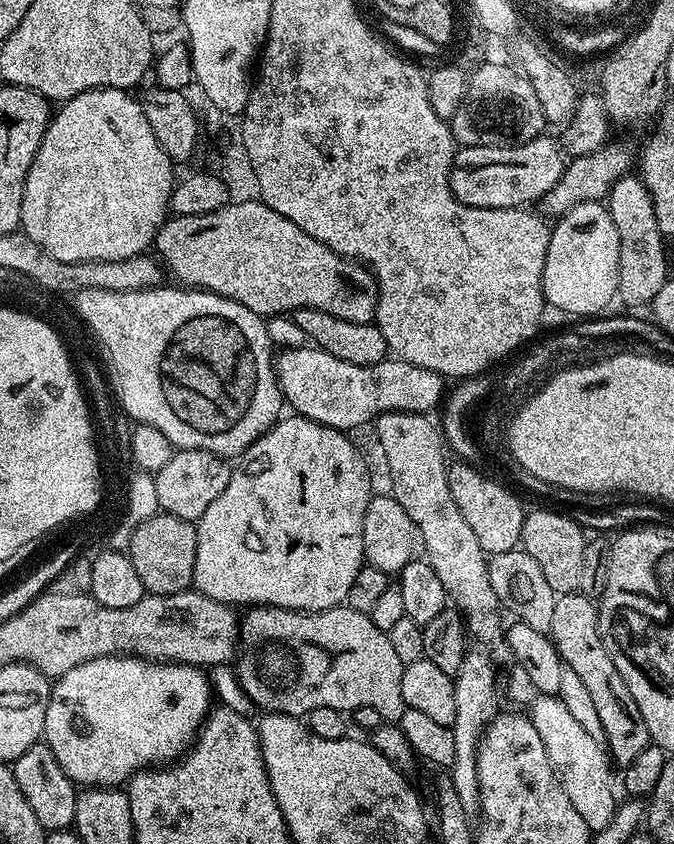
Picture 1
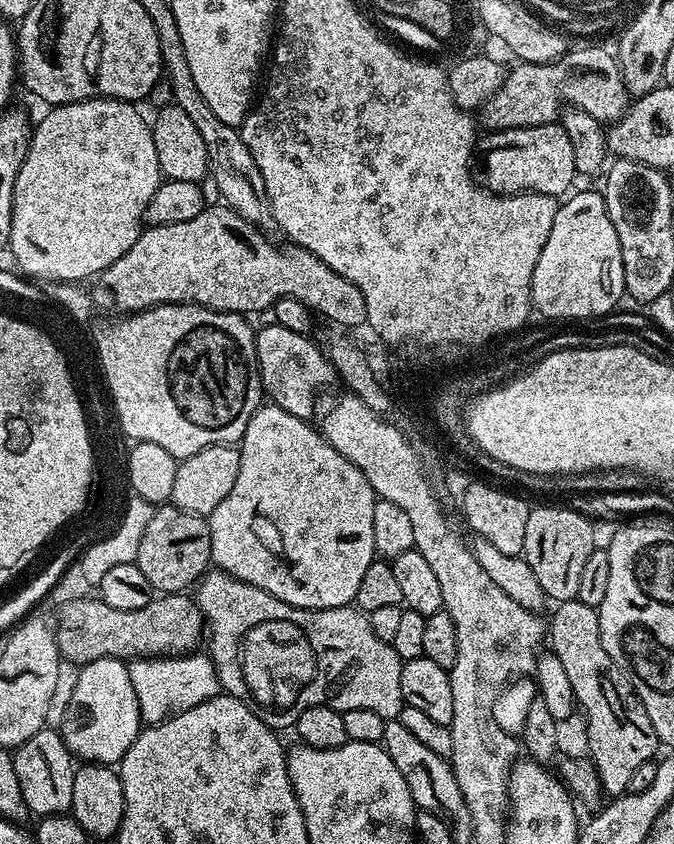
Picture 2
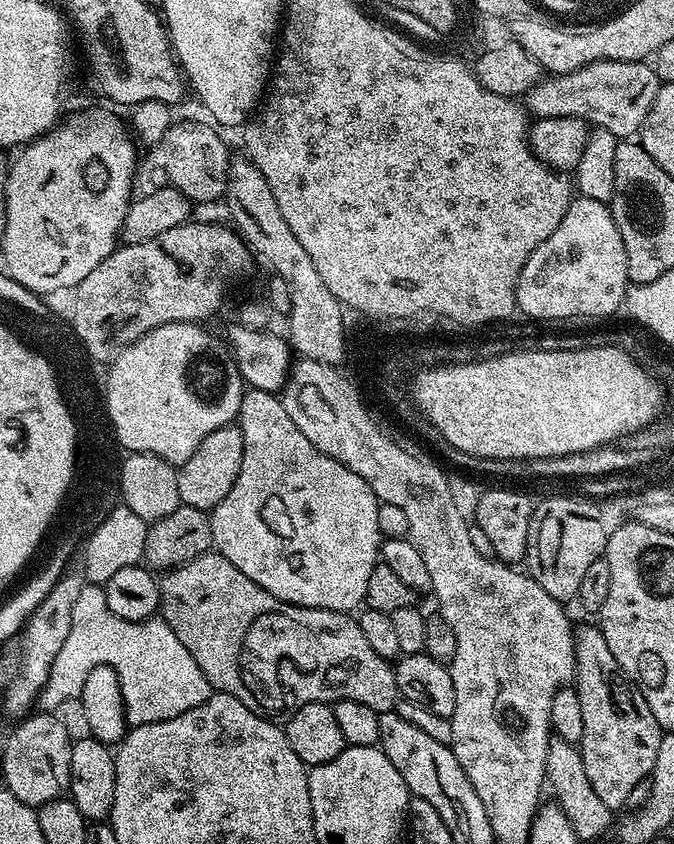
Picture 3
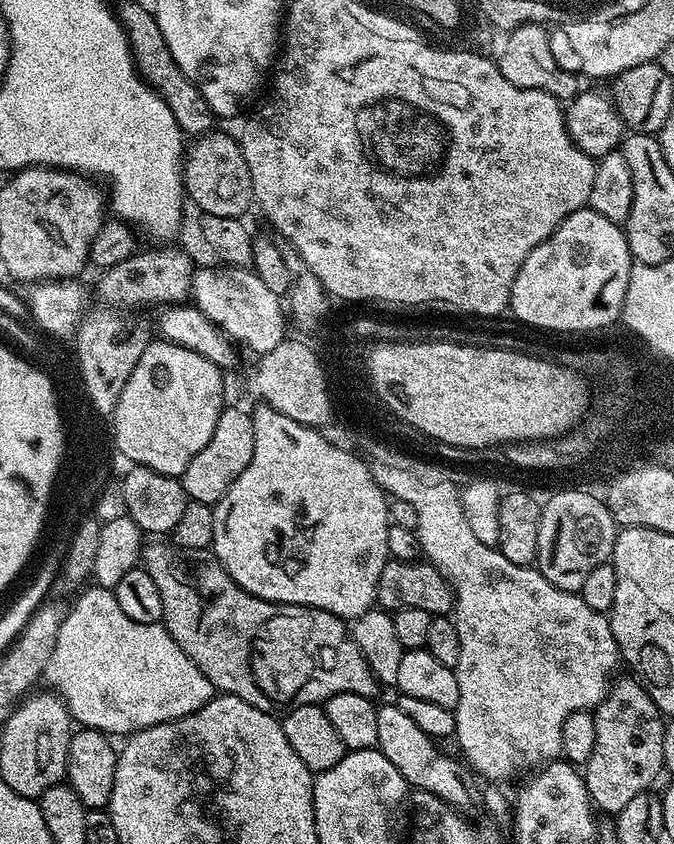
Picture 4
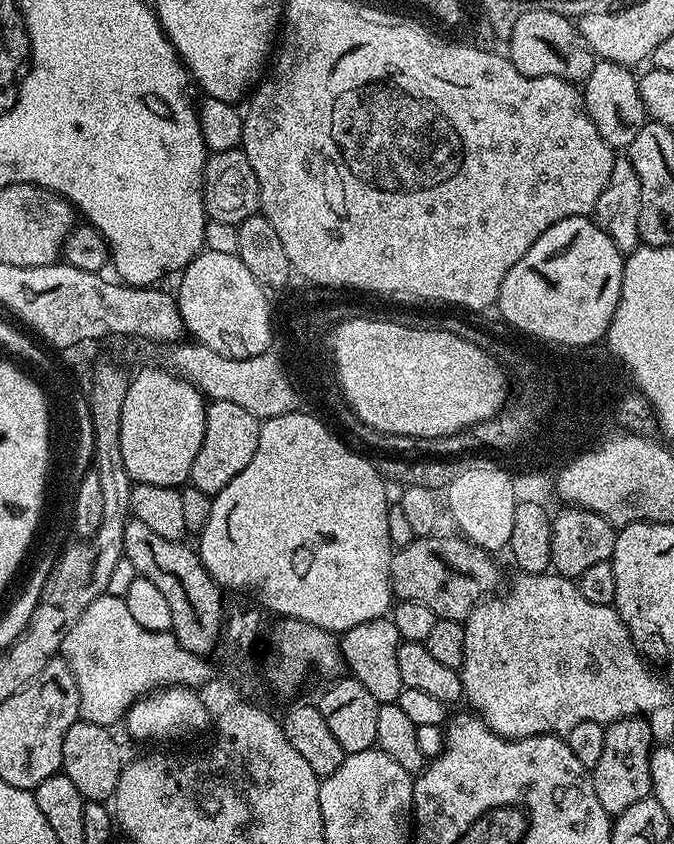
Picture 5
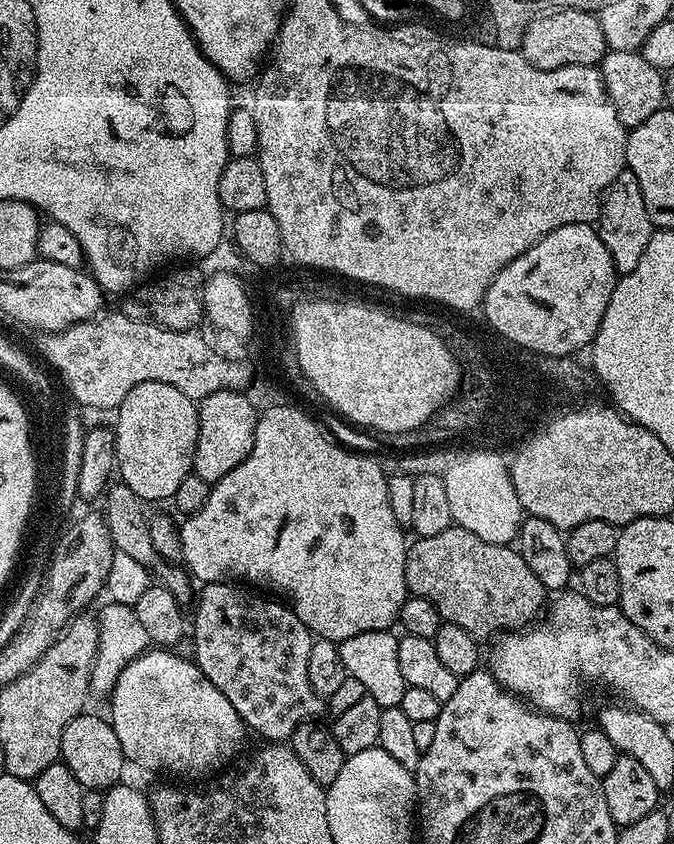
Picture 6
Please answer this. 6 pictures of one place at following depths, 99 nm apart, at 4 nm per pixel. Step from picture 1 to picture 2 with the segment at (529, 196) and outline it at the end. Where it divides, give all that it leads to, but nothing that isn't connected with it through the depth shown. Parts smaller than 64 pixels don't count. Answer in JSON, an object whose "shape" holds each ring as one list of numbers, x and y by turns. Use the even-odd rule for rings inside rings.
{"shape":[[553,122,551,124,543,124,542,126,526,126,525,128,511,128,505,132,492,132,488,137,481,139,478,144,478,160,480,156,480,172,478,168,478,180,483,187,489,192,498,192,501,196,513,196,516,192,537,192,538,194,546,194,557,198,563,197,565,194,573,191,572,183,578,180,578,173,574,166,574,146,570,146,570,138,566,134,563,123]]}

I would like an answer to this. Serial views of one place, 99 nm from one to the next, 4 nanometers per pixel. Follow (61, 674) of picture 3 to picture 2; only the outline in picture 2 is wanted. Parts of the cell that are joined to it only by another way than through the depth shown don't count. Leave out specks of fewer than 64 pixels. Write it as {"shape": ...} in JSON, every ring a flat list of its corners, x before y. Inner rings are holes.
{"shape":[[202,652,182,656,139,657,129,663,128,673,138,698,141,719,148,724,160,723,185,712,221,693,220,679,213,662]]}

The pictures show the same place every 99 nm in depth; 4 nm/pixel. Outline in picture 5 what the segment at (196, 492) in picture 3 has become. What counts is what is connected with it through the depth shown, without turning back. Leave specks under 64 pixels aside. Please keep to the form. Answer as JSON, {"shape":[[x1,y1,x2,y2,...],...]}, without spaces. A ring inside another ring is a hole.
{"shape":[[211,401,206,407,206,434,202,438,202,450,198,450,198,458,194,458,194,466,190,466,188,479,191,487,202,490,210,497,222,491,246,466,250,466,250,458,254,458,254,450,258,450,261,421,250,410,242,410,234,402]]}

